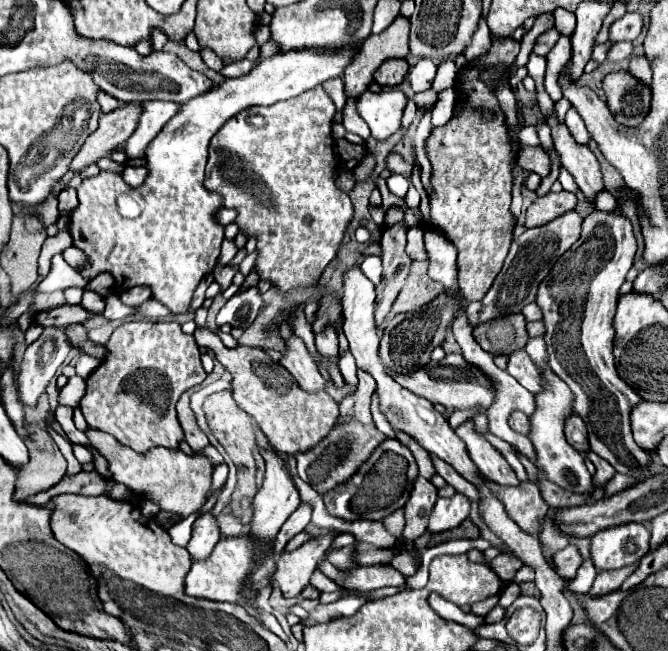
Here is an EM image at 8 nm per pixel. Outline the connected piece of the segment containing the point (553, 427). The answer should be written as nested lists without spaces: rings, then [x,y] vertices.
[[[530,338],[526,348],[524,348],[532,360],[536,360],[536,364],[540,364],[540,368],[544,368],[544,372],[548,372],[548,380],[552,380],[552,384],[548,384],[548,392],[540,392],[540,396],[536,396],[536,412],[530,416],[532,420],[532,432],[528,434],[528,438],[532,440],[534,448],[536,448],[536,460],[538,466],[542,468],[544,476],[548,480],[552,480],[554,484],[558,484],[564,490],[576,492],[576,494],[592,494],[592,476],[588,474],[586,466],[584,466],[584,458],[580,456],[578,450],[574,450],[566,438],[564,438],[564,422],[566,418],[572,414],[572,394],[568,392],[568,386],[548,370],[548,352],[546,352],[546,344],[544,338]]]

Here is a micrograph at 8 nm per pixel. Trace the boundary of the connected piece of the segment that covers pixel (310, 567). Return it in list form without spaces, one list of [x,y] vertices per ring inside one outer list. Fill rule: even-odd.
[[[336,534],[316,536],[314,540],[302,544],[294,552],[280,552],[276,556],[276,574],[274,580],[278,582],[284,598],[294,598],[308,586],[312,572],[316,570],[316,562],[320,556],[330,548]]]

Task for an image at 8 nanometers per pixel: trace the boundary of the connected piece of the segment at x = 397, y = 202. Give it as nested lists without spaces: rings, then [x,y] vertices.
[[[379,175],[374,179],[376,187],[379,189],[382,197],[382,205],[385,214],[392,206],[399,206],[404,212],[407,209],[407,204],[404,198],[399,198],[391,194],[387,188],[386,180],[382,179]]]

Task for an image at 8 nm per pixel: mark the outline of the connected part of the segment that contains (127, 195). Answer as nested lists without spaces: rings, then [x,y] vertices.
[[[288,52],[288,56],[266,58],[248,74],[228,78],[212,86],[208,92],[182,104],[178,114],[174,114],[158,132],[158,136],[146,146],[144,158],[148,176],[140,188],[130,188],[120,174],[114,174],[110,170],[100,170],[96,176],[84,178],[76,190],[78,206],[70,212],[68,226],[72,244],[86,254],[86,264],[80,266],[80,274],[84,278],[96,278],[98,274],[108,272],[114,276],[114,290],[118,292],[126,292],[134,286],[148,286],[152,290],[152,296],[168,306],[172,314],[188,312],[192,294],[198,288],[200,280],[214,270],[216,258],[220,256],[220,244],[224,240],[224,228],[218,226],[214,220],[216,210],[222,208],[222,200],[218,194],[212,194],[202,186],[210,138],[226,120],[242,112],[244,108],[258,104],[276,104],[294,98],[330,78],[342,76],[348,60],[354,54],[356,52],[340,52],[340,56],[328,56],[328,52]]]

